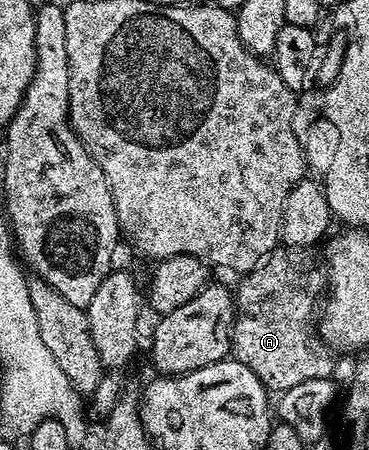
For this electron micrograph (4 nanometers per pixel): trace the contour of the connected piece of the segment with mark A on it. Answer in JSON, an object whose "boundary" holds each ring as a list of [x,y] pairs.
{"boundary":[[[280,244],[256,269],[238,278],[239,290],[233,293],[235,322],[230,356],[245,363],[268,391],[295,391],[306,381],[323,383],[335,369],[336,354],[327,347],[315,350],[311,342],[313,318],[325,293],[325,273],[313,254],[311,249]]]}

